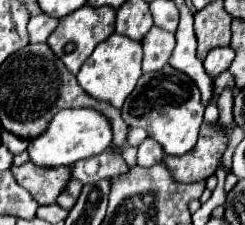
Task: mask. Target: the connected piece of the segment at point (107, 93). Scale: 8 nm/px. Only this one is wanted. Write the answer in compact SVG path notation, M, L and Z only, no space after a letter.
M111 34L85 60L85 64L81 66L81 70L77 74L77 80L89 96L103 100L103 102L109 102L115 108L121 108L125 98L133 92L133 88L141 76L141 56L143 56L141 42L129 40L129 38L119 36L119 34Z

